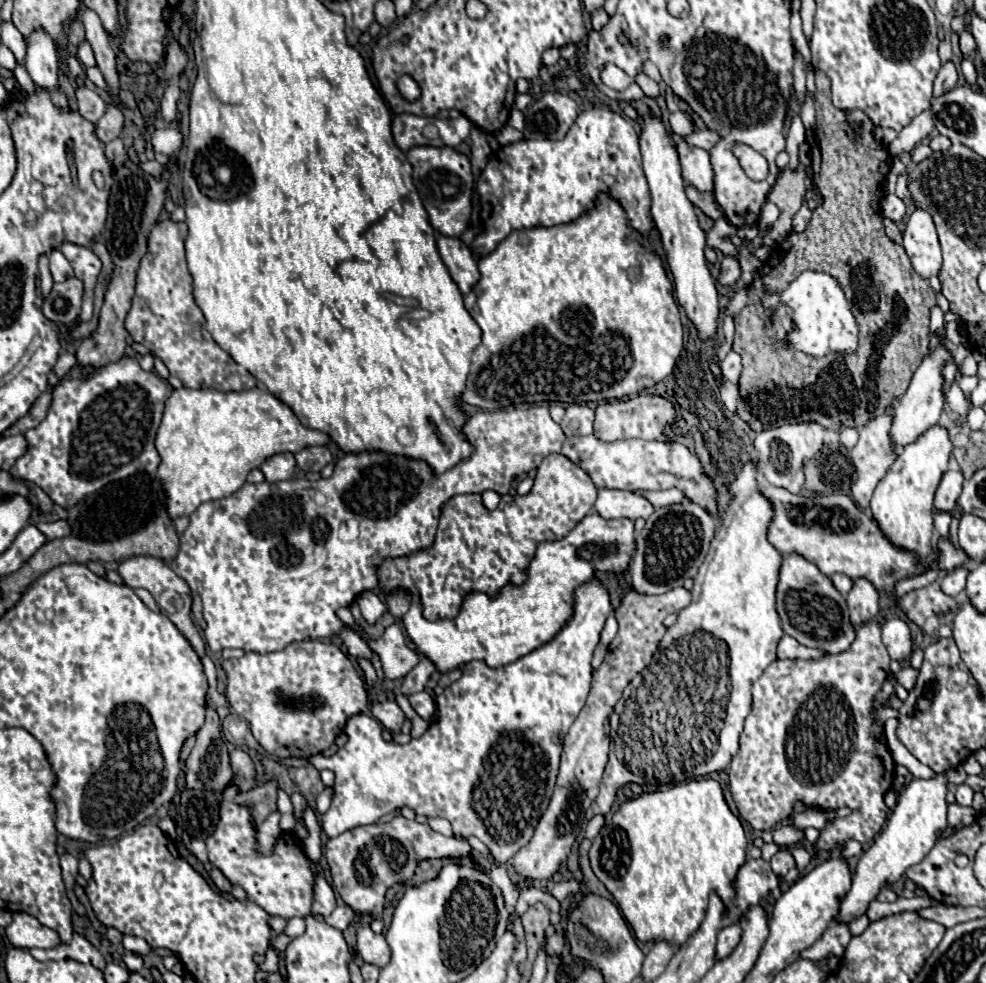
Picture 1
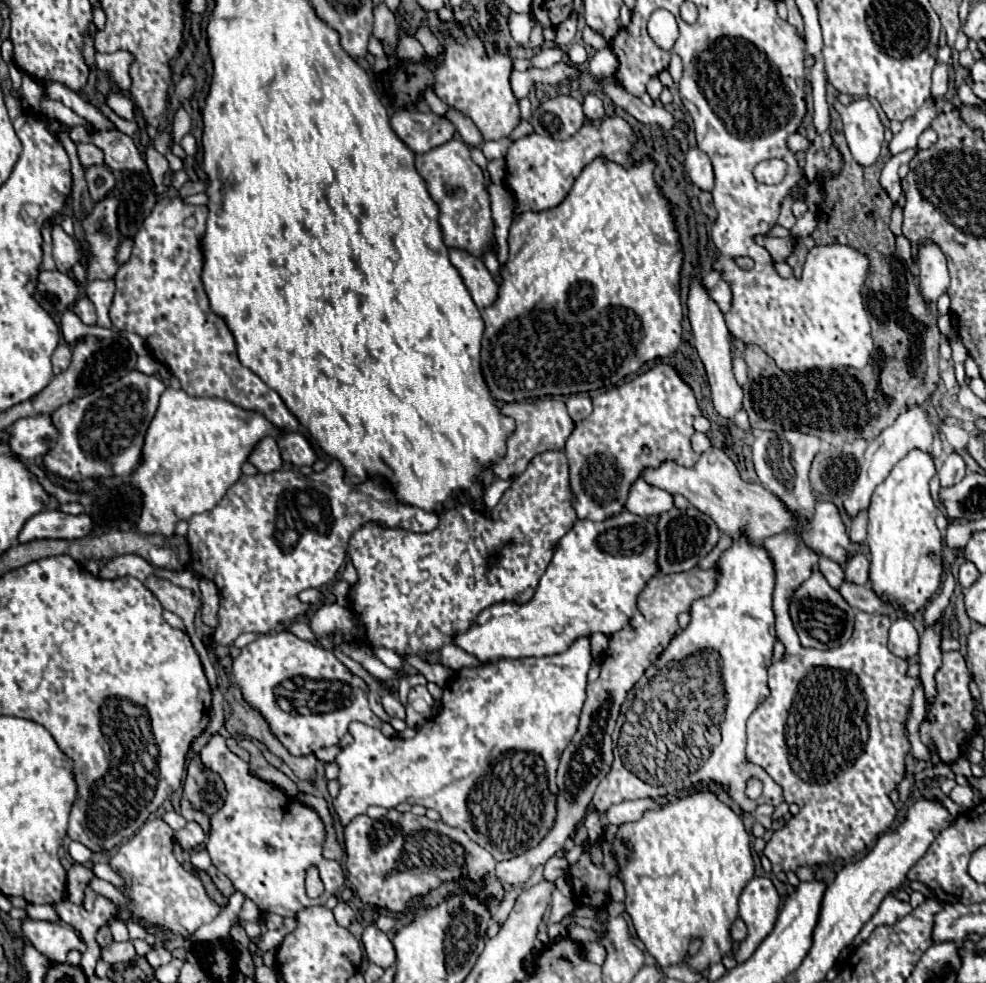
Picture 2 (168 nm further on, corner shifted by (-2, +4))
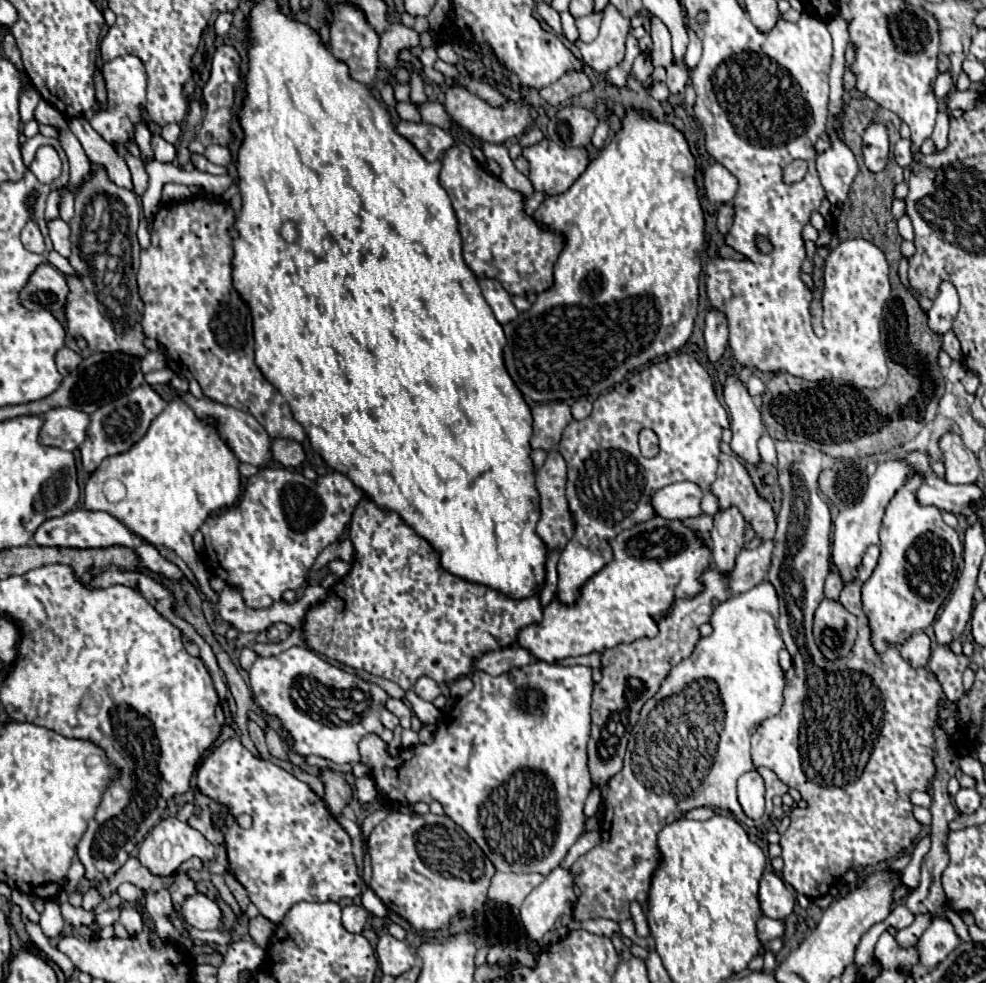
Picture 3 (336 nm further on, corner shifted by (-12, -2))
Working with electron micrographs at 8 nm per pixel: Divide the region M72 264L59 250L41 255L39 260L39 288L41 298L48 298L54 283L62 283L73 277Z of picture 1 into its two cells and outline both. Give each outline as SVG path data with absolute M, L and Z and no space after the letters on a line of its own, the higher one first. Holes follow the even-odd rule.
M59 250L52 251L47 254L49 259L49 271L51 273L54 283L62 283L74 276L72 264Z
M43 254L39 260L39 288L41 298L48 298L53 285L54 281L49 271L49 259L47 254Z

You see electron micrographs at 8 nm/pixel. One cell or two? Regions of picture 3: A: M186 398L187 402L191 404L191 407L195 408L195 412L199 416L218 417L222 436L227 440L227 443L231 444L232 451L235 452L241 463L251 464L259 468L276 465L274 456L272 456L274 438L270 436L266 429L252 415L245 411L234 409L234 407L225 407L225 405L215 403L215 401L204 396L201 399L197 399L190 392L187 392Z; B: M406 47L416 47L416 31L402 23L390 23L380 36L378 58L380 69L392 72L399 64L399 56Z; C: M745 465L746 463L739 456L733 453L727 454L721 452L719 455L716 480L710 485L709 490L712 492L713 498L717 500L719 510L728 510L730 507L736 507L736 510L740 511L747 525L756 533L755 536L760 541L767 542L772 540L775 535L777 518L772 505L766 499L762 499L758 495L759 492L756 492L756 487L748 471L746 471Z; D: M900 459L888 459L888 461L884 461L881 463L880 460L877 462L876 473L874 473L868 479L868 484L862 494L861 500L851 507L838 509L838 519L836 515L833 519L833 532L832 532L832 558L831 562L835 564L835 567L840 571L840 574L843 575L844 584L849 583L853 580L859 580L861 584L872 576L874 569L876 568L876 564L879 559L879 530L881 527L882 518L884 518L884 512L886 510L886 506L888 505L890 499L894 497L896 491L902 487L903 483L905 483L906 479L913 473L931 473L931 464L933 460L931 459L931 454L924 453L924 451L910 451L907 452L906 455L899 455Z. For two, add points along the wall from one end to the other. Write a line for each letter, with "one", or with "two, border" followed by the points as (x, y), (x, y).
A: one
B: one
C: one
D: two, border (878, 544), (873, 543), (863, 553), (856, 569), (857, 579)

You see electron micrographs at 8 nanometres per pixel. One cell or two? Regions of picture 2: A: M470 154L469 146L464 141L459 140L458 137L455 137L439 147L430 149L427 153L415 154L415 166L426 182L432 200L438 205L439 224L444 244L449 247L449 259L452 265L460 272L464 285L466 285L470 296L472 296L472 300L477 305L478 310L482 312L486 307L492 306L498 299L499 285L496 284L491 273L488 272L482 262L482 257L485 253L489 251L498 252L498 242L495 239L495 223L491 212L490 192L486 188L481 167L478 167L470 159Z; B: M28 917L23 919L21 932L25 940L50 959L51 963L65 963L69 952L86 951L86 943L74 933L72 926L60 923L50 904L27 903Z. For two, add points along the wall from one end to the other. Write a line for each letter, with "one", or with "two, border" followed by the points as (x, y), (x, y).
A: two, border (449, 249), (459, 248), (481, 258)
B: two, border (28, 917), (37, 920), (57, 921), (59, 923)

